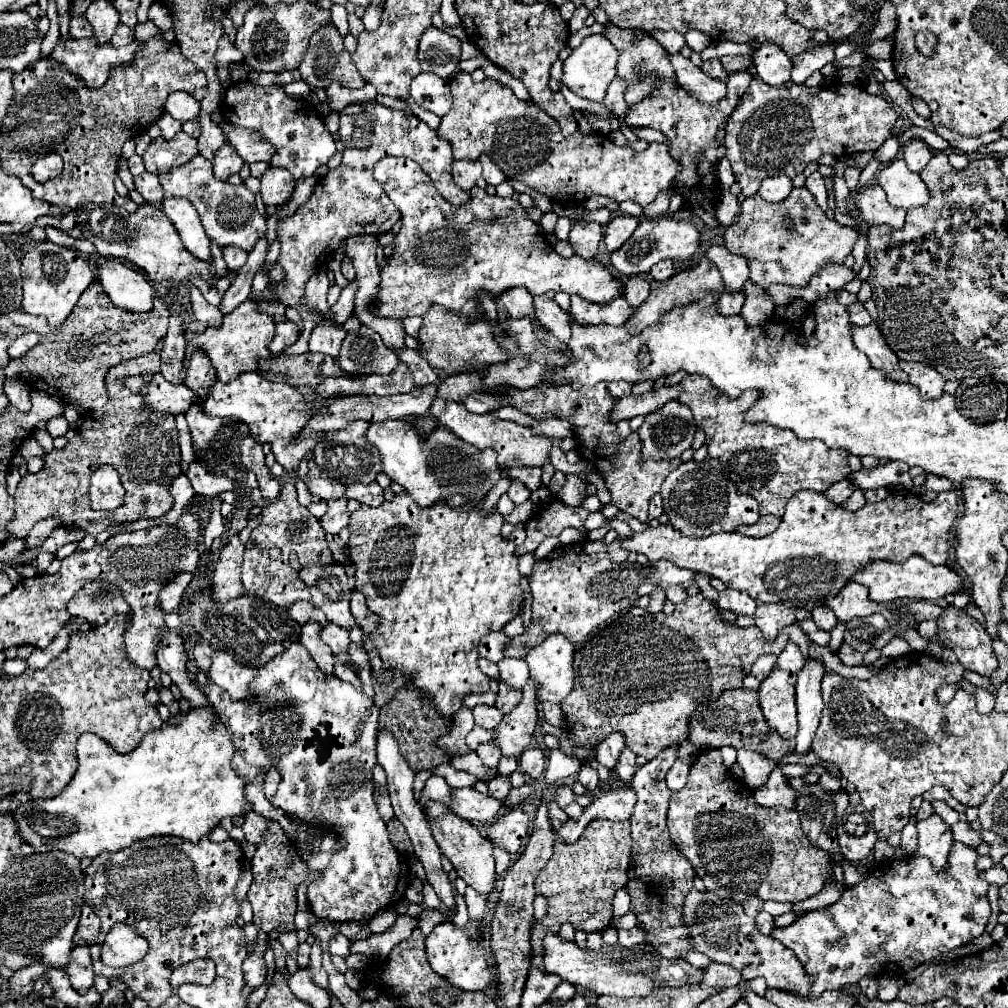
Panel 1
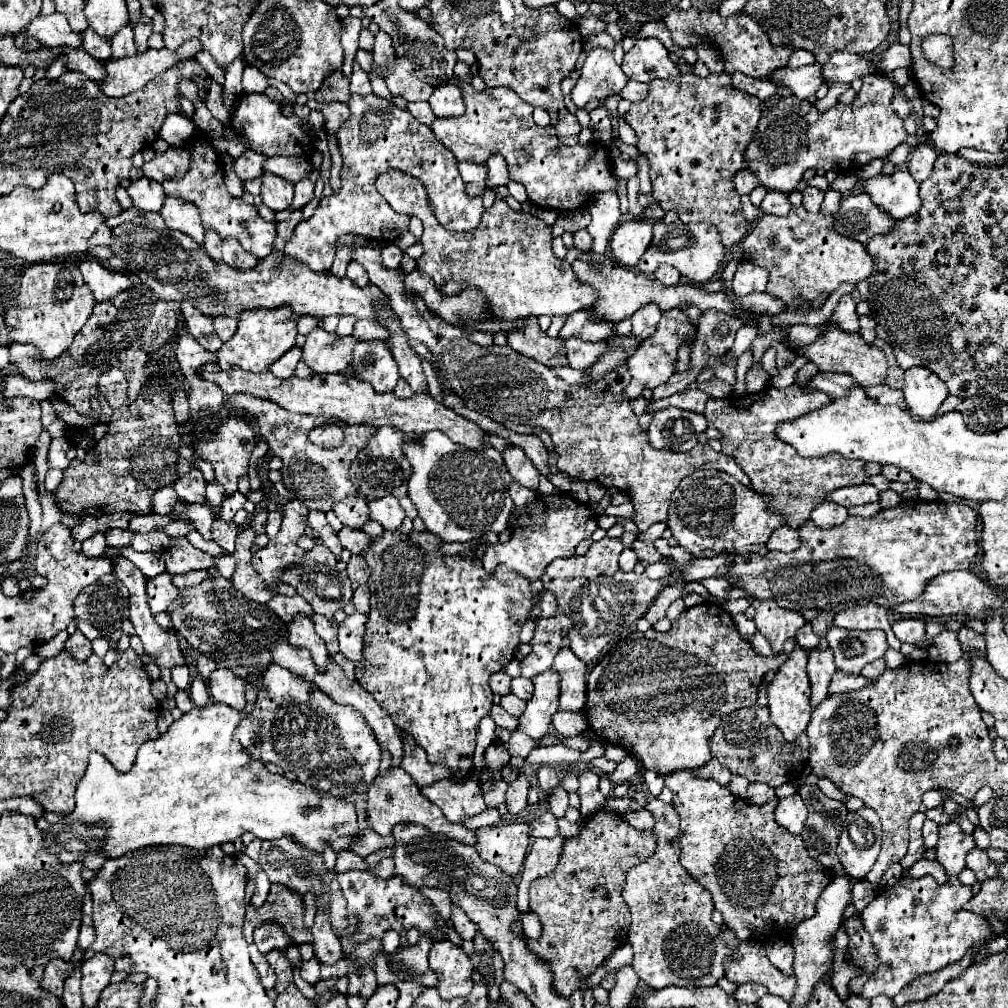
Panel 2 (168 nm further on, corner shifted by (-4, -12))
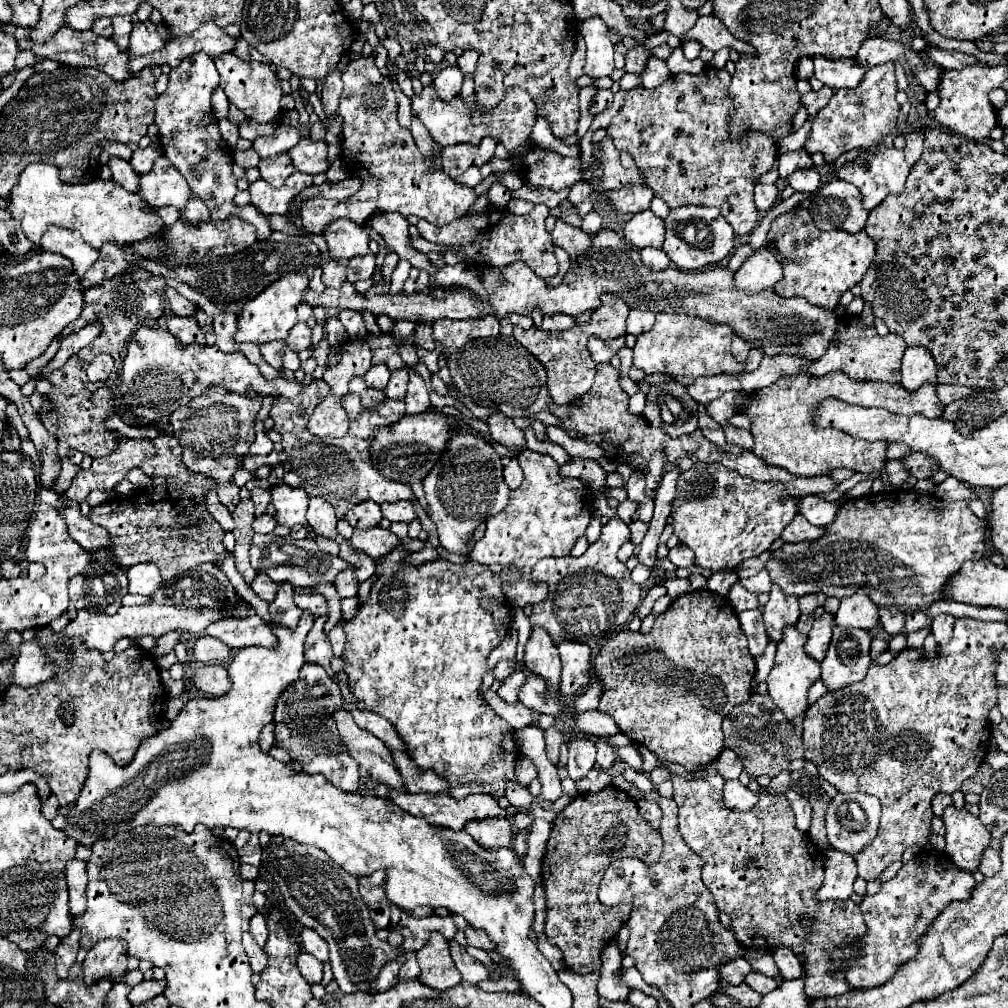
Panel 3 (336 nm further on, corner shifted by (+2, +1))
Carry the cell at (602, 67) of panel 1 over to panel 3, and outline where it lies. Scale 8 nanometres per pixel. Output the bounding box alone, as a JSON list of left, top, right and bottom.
[579,16,615,78]

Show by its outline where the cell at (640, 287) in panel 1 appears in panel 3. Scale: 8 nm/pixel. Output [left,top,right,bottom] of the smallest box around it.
[627,310,655,336]

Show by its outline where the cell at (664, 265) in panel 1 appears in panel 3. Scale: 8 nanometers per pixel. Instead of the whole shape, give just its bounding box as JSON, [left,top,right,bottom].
[641,248,671,270]

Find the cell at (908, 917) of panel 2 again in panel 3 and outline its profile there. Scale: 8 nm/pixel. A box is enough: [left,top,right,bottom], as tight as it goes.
[829,852,973,990]

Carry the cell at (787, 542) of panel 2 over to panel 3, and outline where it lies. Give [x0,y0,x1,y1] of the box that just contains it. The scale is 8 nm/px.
[783,514,825,544]

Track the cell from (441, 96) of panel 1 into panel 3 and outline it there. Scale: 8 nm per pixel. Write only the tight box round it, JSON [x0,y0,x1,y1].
[433,66,463,102]

